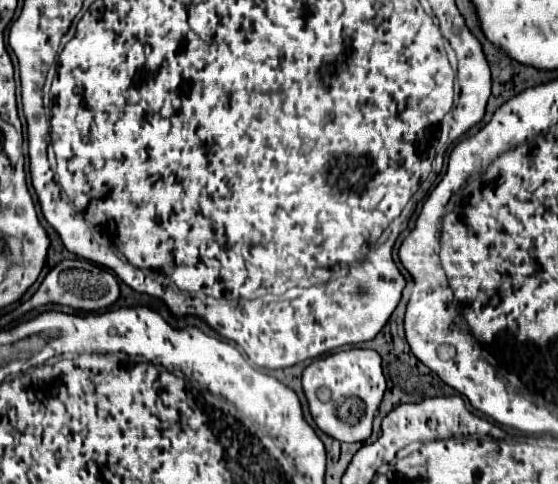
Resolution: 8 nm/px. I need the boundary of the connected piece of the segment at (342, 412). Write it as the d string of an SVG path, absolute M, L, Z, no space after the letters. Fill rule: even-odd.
M352 348L352 350L342 350L342 352L336 352L336 354L314 360L302 374L302 388L304 388L306 400L308 400L310 414L316 422L316 426L324 434L332 436L338 442L364 442L372 434L372 420L374 420L374 414L378 410L378 404L382 402L382 396L384 396L384 390L386 390L386 378L382 374L380 356L374 350ZM324 386L330 390L330 400L326 400L326 402L322 402L318 398L318 390L324 388Z

